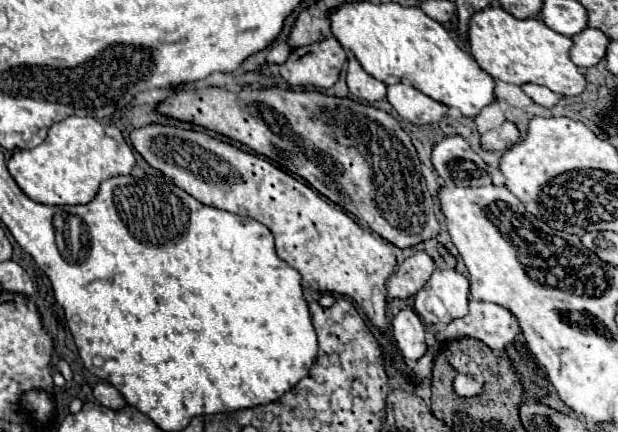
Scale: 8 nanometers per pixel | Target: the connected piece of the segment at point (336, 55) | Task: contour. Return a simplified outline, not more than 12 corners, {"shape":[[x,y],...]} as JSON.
{"shape":[[335,37],[293,49],[261,75],[281,75],[291,87],[329,89],[345,51]]}

